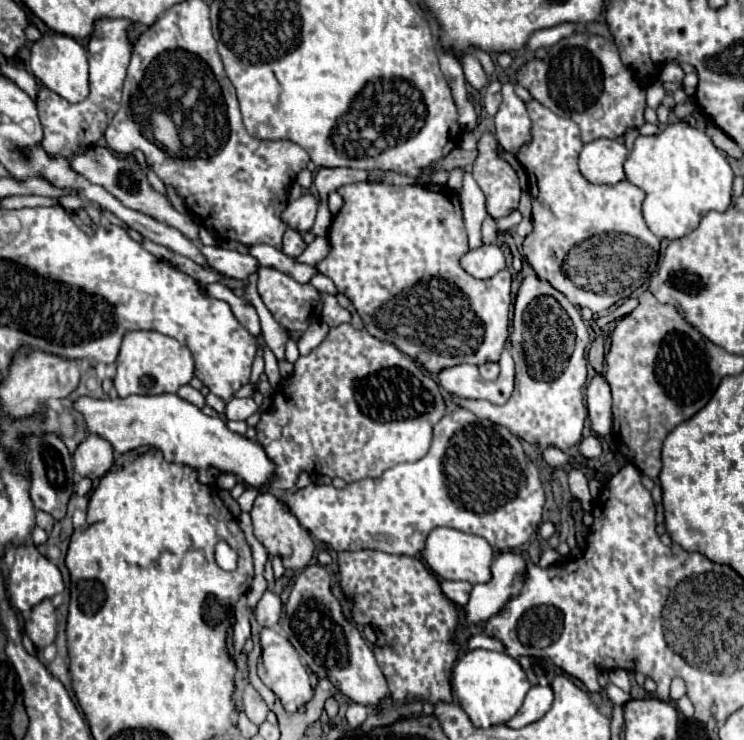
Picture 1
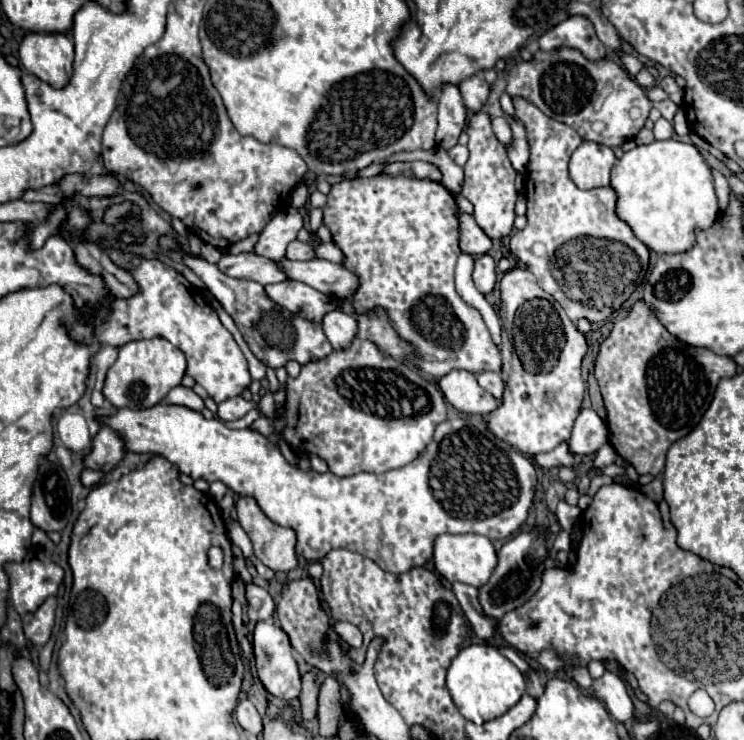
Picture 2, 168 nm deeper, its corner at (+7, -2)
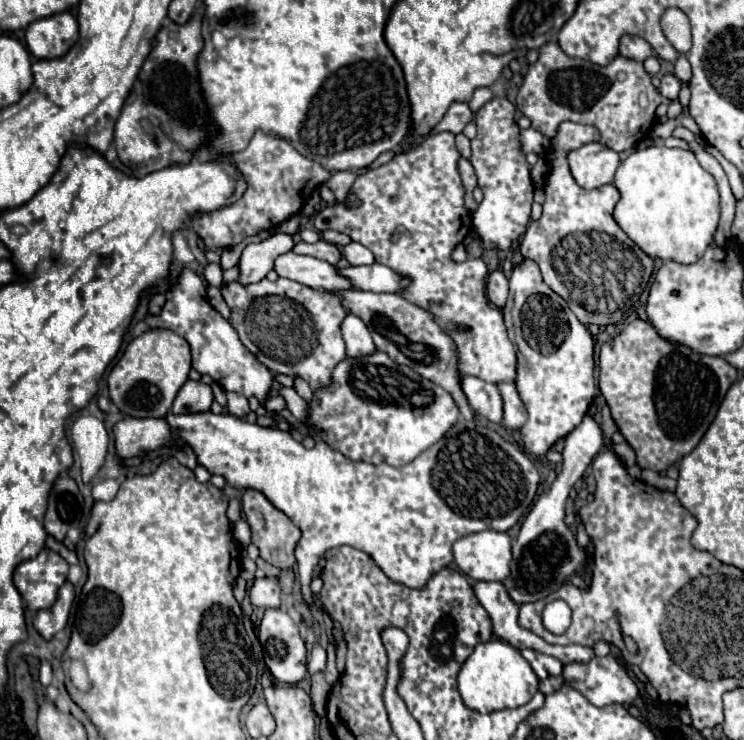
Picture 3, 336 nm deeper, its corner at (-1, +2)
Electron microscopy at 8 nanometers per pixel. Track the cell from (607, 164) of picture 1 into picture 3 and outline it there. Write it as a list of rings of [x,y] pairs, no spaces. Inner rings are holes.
[[[591,142],[571,150],[567,154],[567,162],[575,182],[581,188],[599,188],[613,182],[621,158],[617,152],[611,152],[611,148]]]

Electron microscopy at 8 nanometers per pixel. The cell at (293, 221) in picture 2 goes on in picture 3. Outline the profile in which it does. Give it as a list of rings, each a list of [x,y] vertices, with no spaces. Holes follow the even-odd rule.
[[[273,234],[271,238],[263,240],[261,244],[249,244],[241,258],[239,258],[239,280],[241,284],[249,286],[249,284],[255,284],[255,282],[261,282],[271,270],[273,270],[273,264],[275,264],[275,258],[289,252],[293,248],[293,238],[287,236],[287,234]]]

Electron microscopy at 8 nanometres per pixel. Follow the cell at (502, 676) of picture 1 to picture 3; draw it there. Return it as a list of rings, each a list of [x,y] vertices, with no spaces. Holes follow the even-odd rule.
[[[489,640],[485,644],[477,644],[473,654],[461,666],[457,684],[465,706],[481,714],[505,708],[519,708],[527,704],[539,690],[539,678],[533,672],[531,664],[527,664],[527,660],[519,654],[517,648],[503,640]]]

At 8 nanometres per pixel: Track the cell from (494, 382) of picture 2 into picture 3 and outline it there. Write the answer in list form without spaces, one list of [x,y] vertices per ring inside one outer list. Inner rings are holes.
[[[513,382],[507,384],[499,384],[501,396],[503,396],[503,404],[505,404],[505,416],[503,416],[503,426],[507,430],[519,430],[525,422],[527,422],[527,410],[515,390]]]

